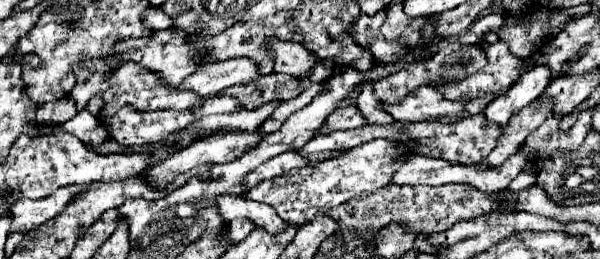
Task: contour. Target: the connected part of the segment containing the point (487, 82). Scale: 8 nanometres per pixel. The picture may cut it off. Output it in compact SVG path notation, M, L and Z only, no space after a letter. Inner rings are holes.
M501 40L493 46L487 46L485 52L489 64L481 72L469 76L465 82L439 84L439 90L445 94L445 98L473 100L485 94L505 94L513 86L513 82L521 76L521 66L525 64L525 60L517 58Z

